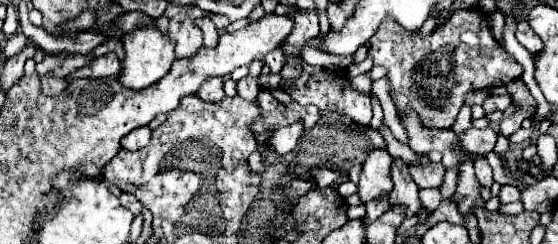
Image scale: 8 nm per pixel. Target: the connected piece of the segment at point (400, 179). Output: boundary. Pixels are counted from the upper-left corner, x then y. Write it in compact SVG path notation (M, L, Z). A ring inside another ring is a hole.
M400 159L392 163L392 181L394 189L390 191L390 205L404 205L406 217L416 215L422 207L422 201L418 197L416 183L410 179L410 175L406 175L406 165Z

